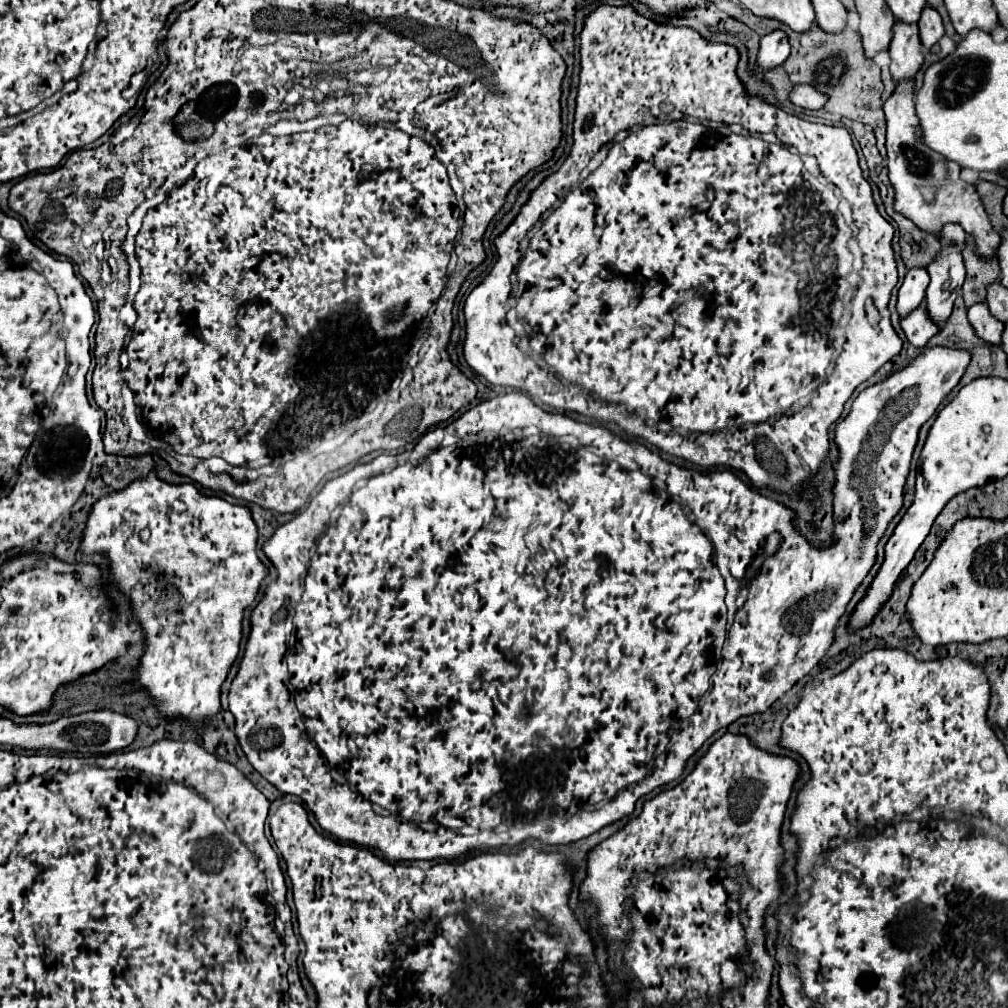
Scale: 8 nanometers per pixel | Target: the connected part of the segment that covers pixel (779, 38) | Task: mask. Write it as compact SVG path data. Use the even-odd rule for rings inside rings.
M781 30L763 36L755 62L757 68L753 68L751 74L765 74L767 70L781 66L787 60L787 56L789 56L789 42Z

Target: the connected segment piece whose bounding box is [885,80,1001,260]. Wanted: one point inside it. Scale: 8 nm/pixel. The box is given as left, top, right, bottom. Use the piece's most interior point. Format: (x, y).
(928, 192)

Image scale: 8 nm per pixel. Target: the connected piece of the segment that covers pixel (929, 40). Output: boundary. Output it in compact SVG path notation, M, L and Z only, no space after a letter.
M925 8L923 14L921 14L921 20L919 20L919 38L921 38L921 44L925 50L931 50L939 40L941 36L945 34L943 32L943 22L941 22L941 16L937 10L933 8Z

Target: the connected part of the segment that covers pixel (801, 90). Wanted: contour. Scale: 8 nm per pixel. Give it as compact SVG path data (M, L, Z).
M799 84L799 86L793 86L793 90L789 92L789 100L801 108L821 110L825 106L827 98L821 92L817 92L815 88L811 88L809 84Z

